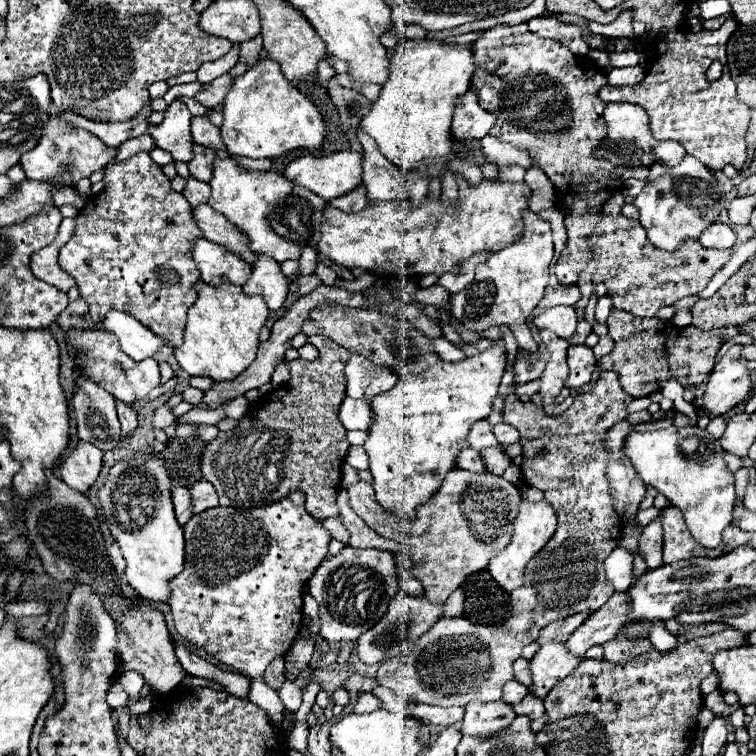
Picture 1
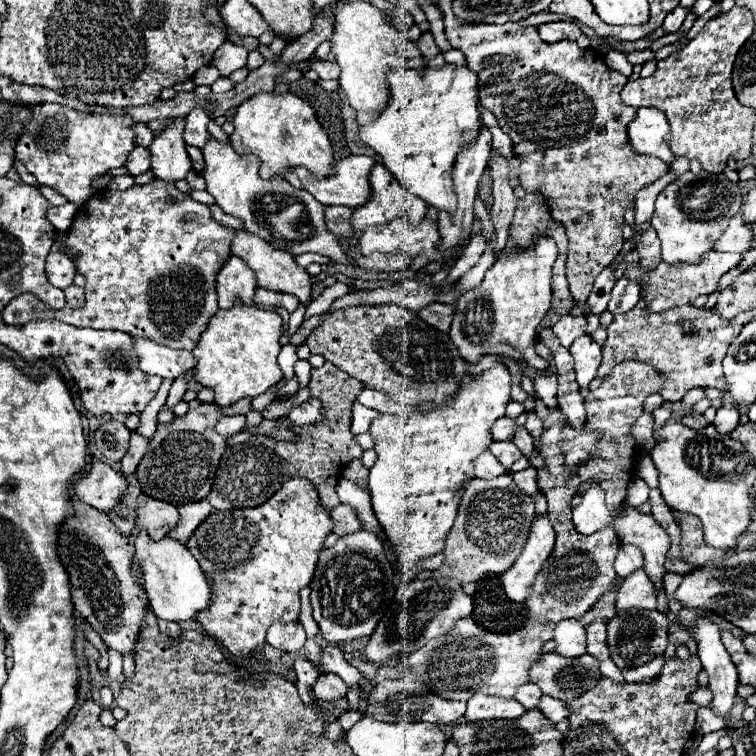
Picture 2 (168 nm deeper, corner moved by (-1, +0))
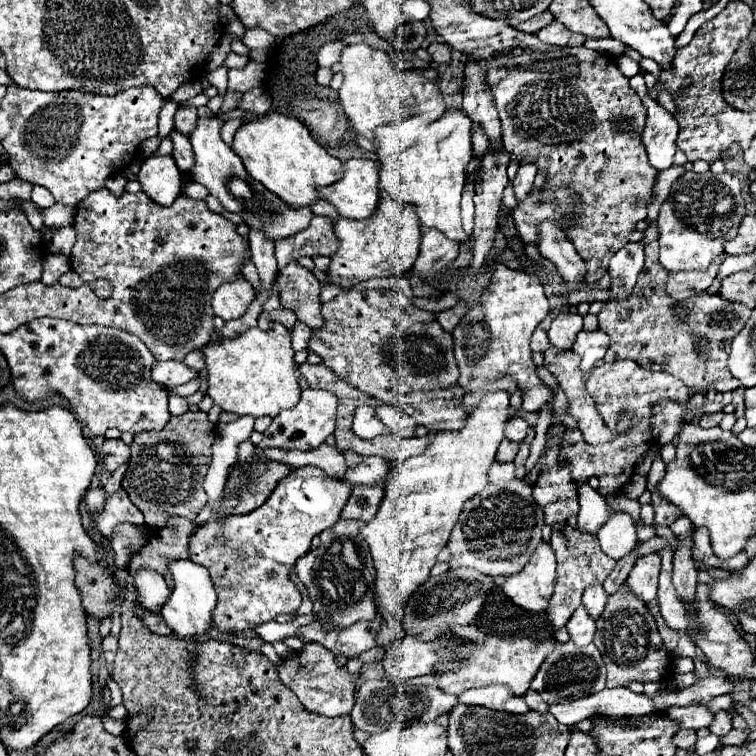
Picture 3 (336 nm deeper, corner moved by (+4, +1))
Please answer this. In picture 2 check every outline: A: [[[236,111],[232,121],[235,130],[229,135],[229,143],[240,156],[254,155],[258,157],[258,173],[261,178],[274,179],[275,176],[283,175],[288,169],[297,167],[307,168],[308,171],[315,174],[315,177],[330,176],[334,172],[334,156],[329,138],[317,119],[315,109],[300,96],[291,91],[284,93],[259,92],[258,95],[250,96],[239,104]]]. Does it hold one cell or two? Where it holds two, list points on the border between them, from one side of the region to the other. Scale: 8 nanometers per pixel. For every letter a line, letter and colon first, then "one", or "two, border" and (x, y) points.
A: one

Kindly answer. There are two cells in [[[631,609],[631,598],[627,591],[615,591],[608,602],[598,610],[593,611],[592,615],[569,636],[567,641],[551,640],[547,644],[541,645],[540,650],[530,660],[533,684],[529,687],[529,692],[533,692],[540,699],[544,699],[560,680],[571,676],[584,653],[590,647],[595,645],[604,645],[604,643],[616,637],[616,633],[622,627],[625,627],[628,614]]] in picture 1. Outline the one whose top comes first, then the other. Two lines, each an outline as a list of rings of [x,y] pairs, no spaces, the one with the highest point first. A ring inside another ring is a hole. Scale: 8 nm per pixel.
[[[615,591],[608,602],[575,630],[566,641],[567,649],[574,656],[583,659],[584,653],[595,645],[616,637],[616,633],[625,627],[631,609],[631,598],[627,591]]]
[[[547,641],[530,660],[533,684],[529,692],[544,699],[554,685],[575,672],[580,661],[567,649],[566,641]]]

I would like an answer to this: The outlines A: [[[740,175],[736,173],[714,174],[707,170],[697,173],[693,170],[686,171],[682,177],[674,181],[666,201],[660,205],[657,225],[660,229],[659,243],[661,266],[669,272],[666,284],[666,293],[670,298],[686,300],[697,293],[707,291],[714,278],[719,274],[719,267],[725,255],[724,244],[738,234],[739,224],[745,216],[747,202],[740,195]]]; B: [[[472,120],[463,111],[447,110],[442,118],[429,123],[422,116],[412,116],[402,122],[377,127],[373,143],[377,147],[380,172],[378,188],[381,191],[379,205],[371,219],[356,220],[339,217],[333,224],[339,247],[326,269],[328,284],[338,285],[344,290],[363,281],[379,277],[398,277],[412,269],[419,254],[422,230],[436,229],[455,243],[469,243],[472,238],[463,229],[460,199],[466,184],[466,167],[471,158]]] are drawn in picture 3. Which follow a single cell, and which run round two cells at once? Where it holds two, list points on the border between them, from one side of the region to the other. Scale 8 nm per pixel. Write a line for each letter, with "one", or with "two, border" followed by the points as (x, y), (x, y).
A: two, border (723, 255), (719, 254), (705, 270), (669, 272)
B: two, border (381, 192), (384, 191), (397, 202), (409, 204), (414, 209), (418, 224), (422, 229)

